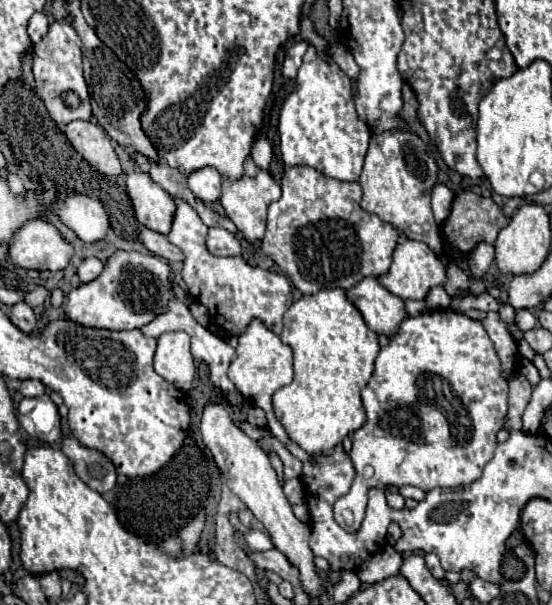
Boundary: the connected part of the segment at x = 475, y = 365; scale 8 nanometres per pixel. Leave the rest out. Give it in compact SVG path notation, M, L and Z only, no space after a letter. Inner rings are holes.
M451 309L409 317L401 323L397 335L389 339L389 345L381 349L375 371L361 391L367 421L351 439L353 449L349 457L357 467L351 493L369 489L367 483L373 483L377 489L385 489L387 485L413 485L431 491L435 487L459 487L477 481L495 453L495 435L507 415L507 393L507 381L499 373L493 343L479 321ZM363 467L373 467L375 473L371 479L363 477Z

